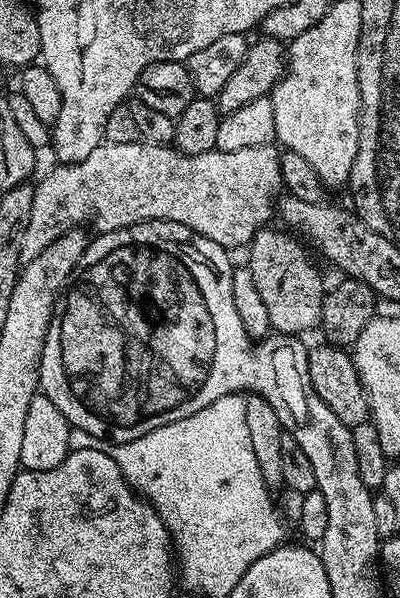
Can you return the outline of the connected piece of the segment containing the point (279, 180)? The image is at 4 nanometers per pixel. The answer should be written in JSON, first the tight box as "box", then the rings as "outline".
{"box":[20,139,283,263],"outline":[[[143,139],[134,141],[133,143],[104,143],[99,145],[93,151],[89,151],[89,155],[85,155],[85,159],[56,164],[54,166],[56,169],[49,170],[40,181],[37,181],[35,194],[33,195],[33,211],[29,211],[29,227],[21,239],[20,262],[26,263],[32,261],[34,257],[41,255],[41,251],[45,251],[45,247],[49,247],[49,243],[56,241],[61,234],[67,232],[69,229],[86,226],[86,221],[95,221],[96,230],[99,233],[108,233],[114,229],[124,229],[142,221],[172,221],[173,223],[181,223],[185,227],[189,227],[194,233],[205,235],[205,239],[213,239],[213,243],[217,243],[225,251],[239,249],[242,245],[243,248],[250,246],[251,240],[255,237],[255,232],[264,228],[270,222],[267,220],[270,219],[271,213],[273,217],[277,198],[283,189],[283,176],[281,175],[281,167],[279,166],[280,156],[280,150],[274,144],[262,145],[261,147],[245,147],[242,151],[229,151],[228,153],[222,153],[220,149],[213,148],[201,155],[185,155],[171,145],[156,145],[148,143]]]}

